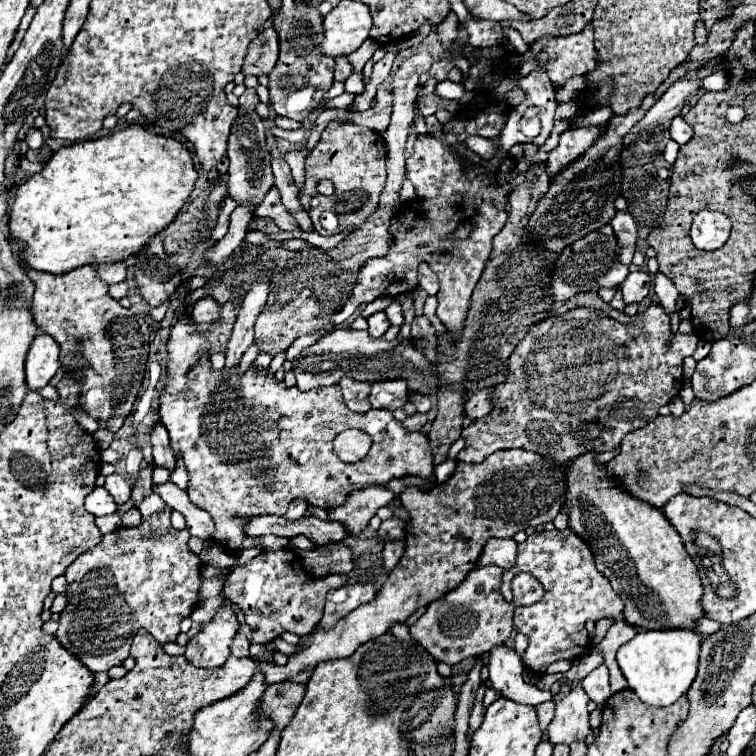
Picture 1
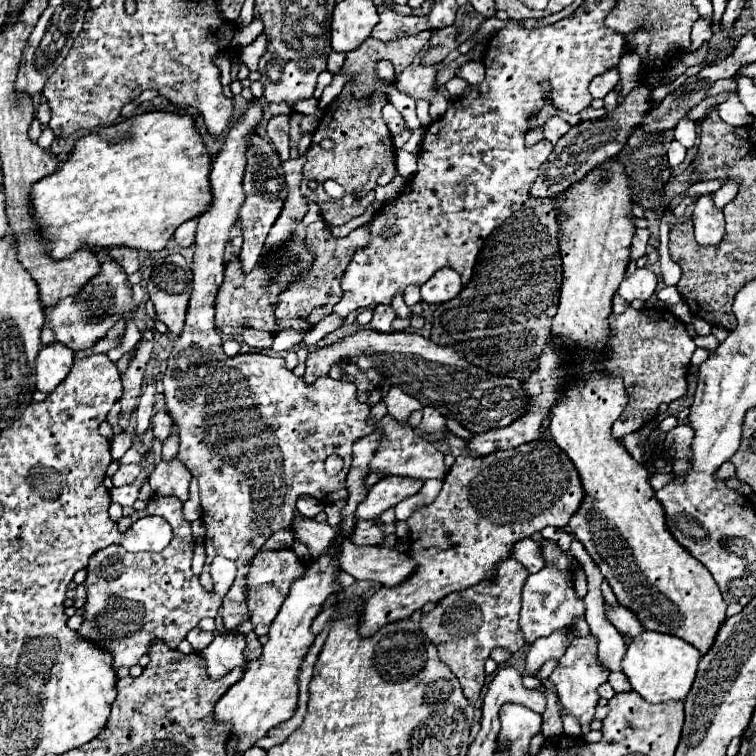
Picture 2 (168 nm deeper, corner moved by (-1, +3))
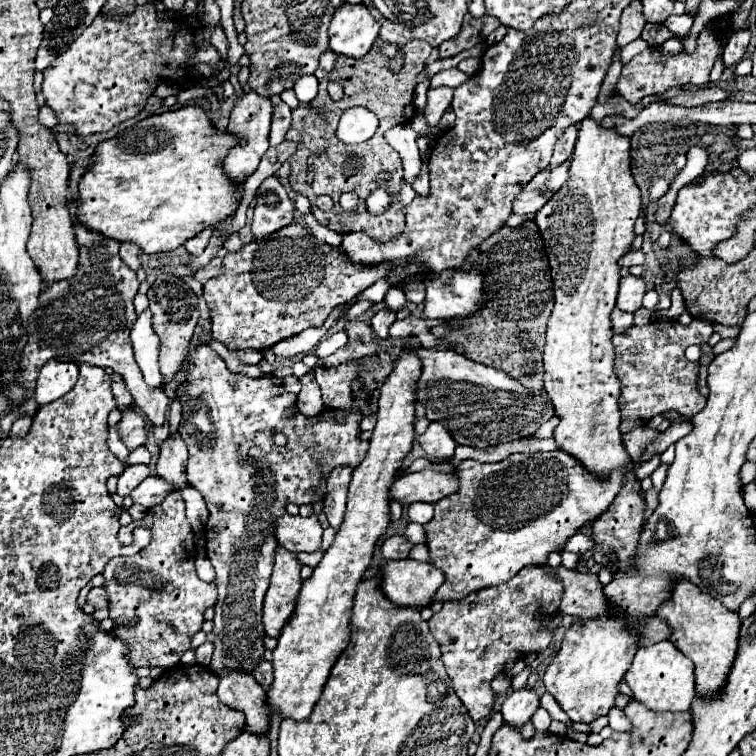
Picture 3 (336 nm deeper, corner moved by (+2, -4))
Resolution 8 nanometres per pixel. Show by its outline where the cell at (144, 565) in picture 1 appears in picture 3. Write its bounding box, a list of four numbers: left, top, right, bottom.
[104,490,216,668]

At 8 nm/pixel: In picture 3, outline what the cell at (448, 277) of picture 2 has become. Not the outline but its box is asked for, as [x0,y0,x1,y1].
[424,270,482,318]

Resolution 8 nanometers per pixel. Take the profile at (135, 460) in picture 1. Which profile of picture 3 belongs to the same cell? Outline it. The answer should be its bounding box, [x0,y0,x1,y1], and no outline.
[130,312,162,388]

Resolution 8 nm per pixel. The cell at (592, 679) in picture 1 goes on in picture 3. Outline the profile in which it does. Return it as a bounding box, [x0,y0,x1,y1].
[608,706,630,730]

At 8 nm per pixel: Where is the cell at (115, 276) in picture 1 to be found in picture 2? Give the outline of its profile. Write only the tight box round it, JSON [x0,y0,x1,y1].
[109,247,139,275]

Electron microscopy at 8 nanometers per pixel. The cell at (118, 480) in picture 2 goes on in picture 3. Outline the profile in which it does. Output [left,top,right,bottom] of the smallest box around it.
[118,464,150,498]

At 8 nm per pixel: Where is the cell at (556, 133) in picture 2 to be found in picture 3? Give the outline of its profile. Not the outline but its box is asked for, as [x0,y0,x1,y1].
[550,126,578,166]

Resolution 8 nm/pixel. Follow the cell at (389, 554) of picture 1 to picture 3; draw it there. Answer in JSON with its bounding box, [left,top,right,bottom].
[262,546,302,638]

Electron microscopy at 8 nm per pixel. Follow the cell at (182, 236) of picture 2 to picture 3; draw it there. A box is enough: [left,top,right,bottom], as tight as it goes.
[184,228,212,256]

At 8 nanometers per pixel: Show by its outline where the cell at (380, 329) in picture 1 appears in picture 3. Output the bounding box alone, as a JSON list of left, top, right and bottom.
[372,308,396,338]

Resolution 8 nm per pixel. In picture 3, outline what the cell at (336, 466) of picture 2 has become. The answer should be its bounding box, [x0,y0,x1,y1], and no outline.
[323,466,353,528]

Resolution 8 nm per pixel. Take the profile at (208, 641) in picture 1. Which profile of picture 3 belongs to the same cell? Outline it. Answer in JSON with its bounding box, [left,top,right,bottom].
[218,668,268,734]

